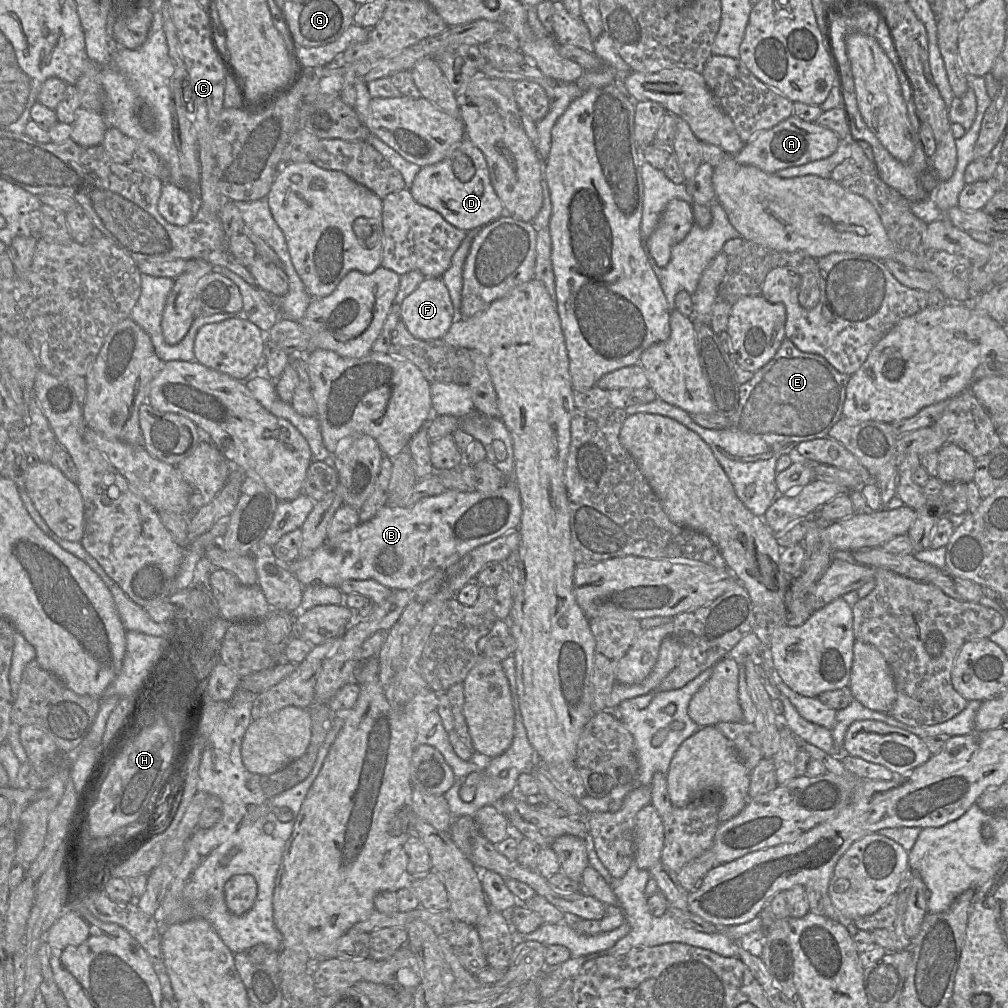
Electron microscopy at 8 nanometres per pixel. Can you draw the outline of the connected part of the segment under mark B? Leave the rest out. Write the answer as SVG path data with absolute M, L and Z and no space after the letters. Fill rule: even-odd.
M507 477L505 484L492 492L460 492L449 489L409 507L385 506L368 522L359 523L349 531L327 538L311 556L288 563L288 570L304 588L312 585L339 586L347 580L375 580L393 591L413 589L456 563L476 547L518 529L521 515L519 490Z

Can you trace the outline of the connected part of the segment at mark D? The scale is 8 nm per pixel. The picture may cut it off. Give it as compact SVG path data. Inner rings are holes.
M466 138L442 161L421 168L409 190L417 203L438 212L451 225L466 232L476 230L505 213L503 203L491 184L483 153ZM473 165L475 175L465 181L462 178L463 171Z

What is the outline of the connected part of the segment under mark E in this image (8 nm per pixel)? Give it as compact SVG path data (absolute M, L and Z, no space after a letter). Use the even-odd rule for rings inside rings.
M785 338L775 356L765 366L754 372L750 380L740 385L736 412L731 418L728 418L730 419L730 426L725 429L703 428L695 423L685 410L657 397L652 402L633 405L625 411L628 416L637 413L665 416L676 420L698 434L712 450L741 502L751 513L763 517L769 506L780 495L775 481L778 459L783 455L788 455L799 443L828 436L829 430L842 418L849 377L850 375L838 372L822 356L802 352Z

